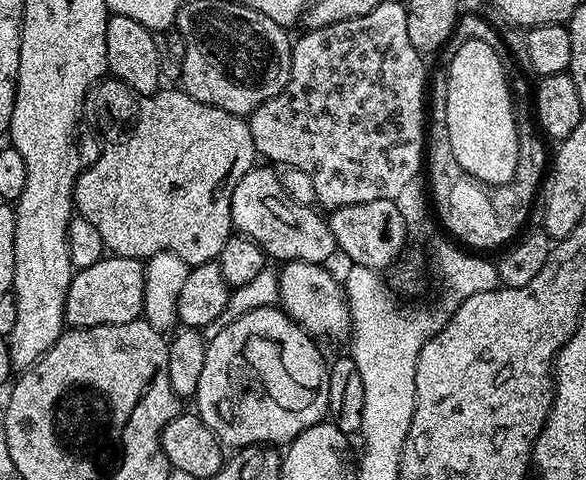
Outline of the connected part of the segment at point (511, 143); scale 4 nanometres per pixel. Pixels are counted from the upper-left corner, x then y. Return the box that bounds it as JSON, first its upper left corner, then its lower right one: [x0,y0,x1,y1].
[443,40,519,186]

